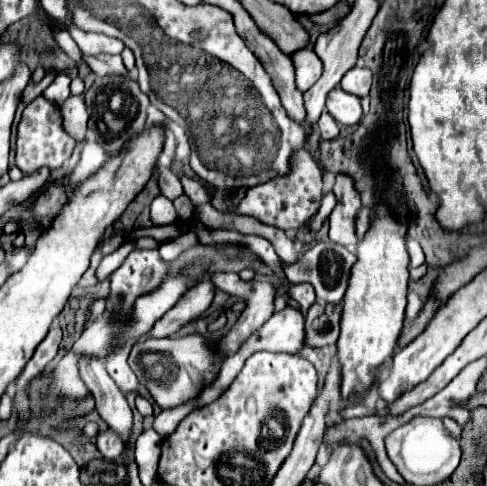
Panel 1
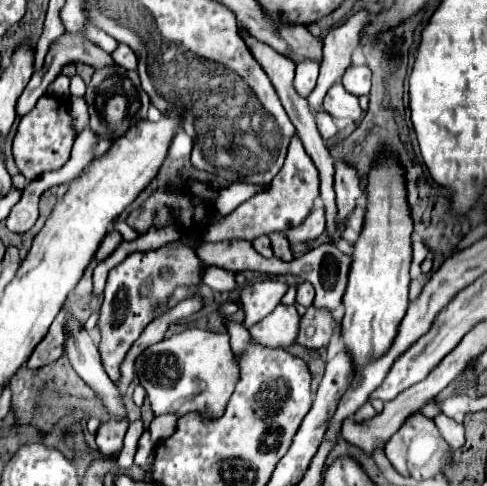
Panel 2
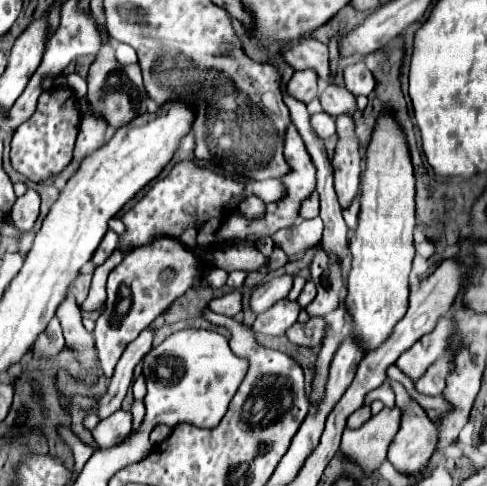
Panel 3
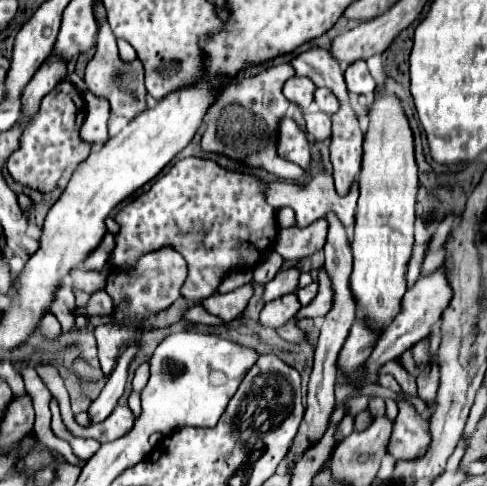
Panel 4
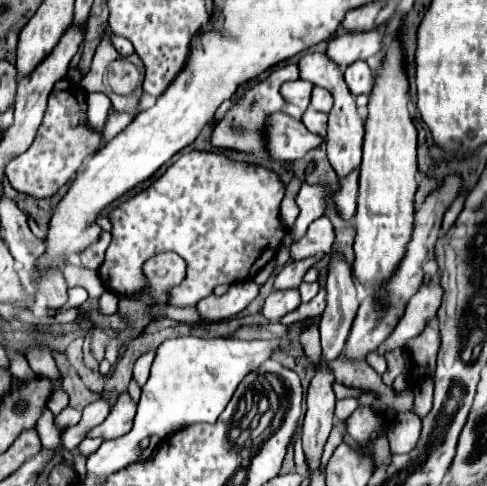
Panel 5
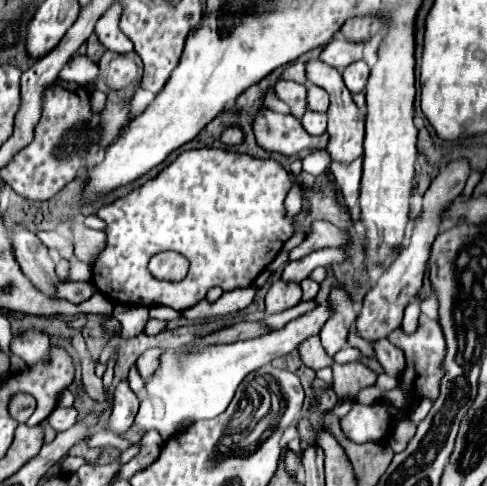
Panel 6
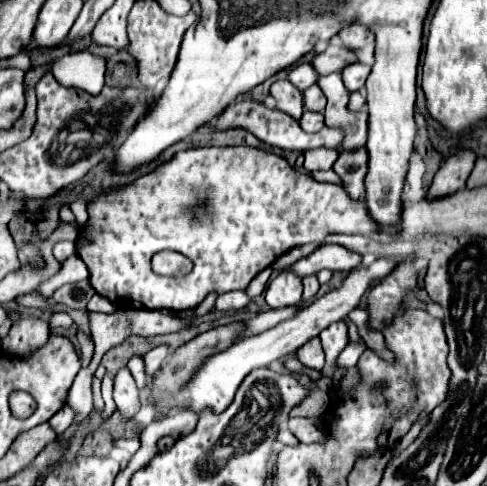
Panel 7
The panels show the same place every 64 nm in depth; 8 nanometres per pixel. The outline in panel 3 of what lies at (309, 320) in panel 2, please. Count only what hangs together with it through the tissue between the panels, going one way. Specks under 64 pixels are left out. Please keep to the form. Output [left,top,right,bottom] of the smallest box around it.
[286,318,324,346]

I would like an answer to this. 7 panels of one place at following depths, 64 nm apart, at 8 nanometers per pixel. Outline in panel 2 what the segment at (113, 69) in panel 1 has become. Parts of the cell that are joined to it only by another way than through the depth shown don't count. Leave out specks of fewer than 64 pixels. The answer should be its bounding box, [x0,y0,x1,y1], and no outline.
[16,32,114,118]

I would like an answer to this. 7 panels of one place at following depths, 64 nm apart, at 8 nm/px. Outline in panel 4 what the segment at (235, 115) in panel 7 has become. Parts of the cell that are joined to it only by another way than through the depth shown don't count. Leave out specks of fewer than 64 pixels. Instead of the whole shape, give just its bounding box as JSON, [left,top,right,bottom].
[278,116,312,170]

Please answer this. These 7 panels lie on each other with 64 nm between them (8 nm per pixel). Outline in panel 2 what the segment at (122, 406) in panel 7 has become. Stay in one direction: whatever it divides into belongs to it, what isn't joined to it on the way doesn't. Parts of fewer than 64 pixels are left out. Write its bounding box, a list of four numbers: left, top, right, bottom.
[96,418,128,456]

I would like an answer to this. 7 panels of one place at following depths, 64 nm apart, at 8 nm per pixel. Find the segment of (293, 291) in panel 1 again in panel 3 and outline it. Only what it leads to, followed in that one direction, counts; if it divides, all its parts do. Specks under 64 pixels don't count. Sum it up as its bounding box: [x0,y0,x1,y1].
[298,280,316,308]

